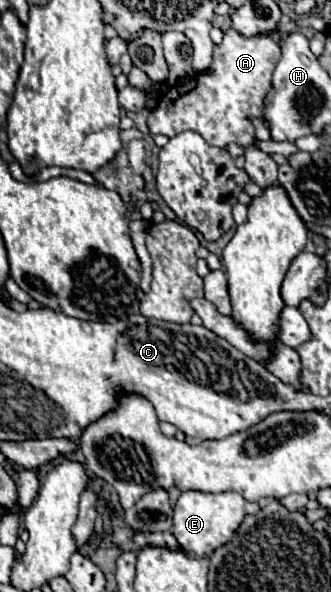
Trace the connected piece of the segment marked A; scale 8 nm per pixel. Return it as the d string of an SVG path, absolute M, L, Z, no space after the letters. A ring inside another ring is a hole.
M233 28L225 30L223 42L215 46L209 70L199 72L189 82L189 90L179 90L177 94L167 92L165 96L169 102L161 98L149 112L147 126L151 134L173 138L183 130L197 130L205 142L217 148L227 148L229 144L239 144L243 148L253 146L255 126L251 120L259 118L267 126L267 120L263 118L263 94L271 90L271 70L275 70L275 62L279 62L281 38L283 34L279 30L251 38L243 38L243 34Z

